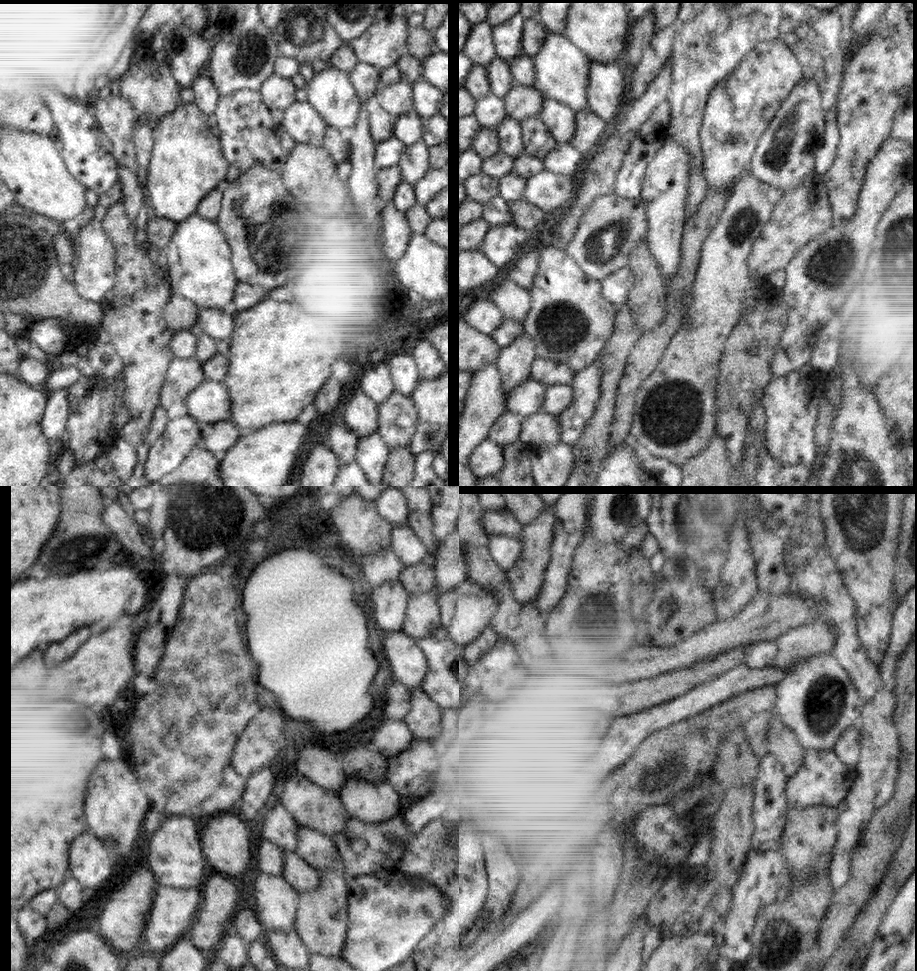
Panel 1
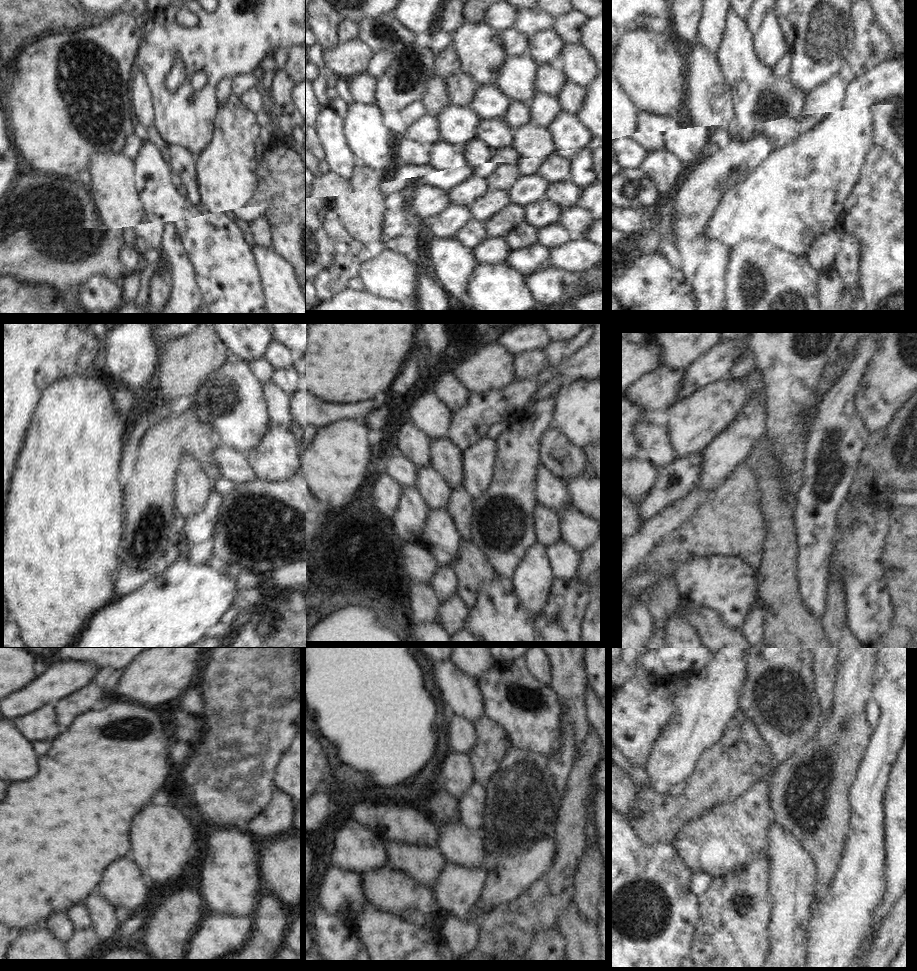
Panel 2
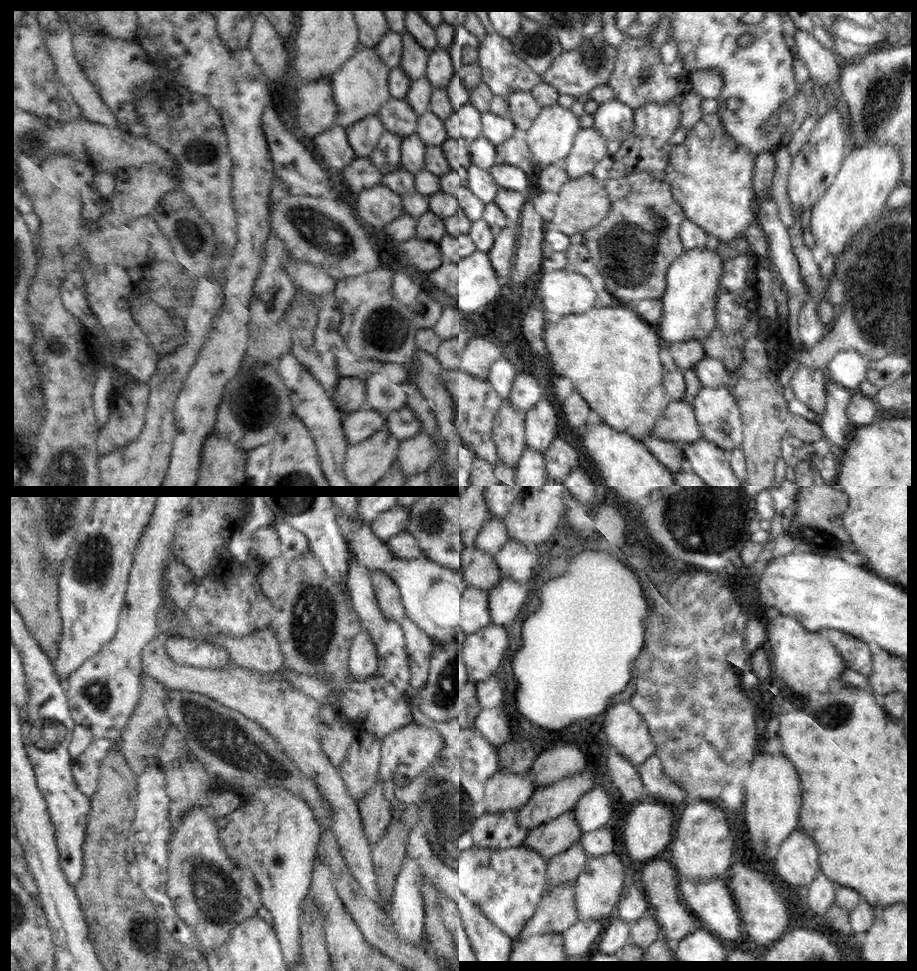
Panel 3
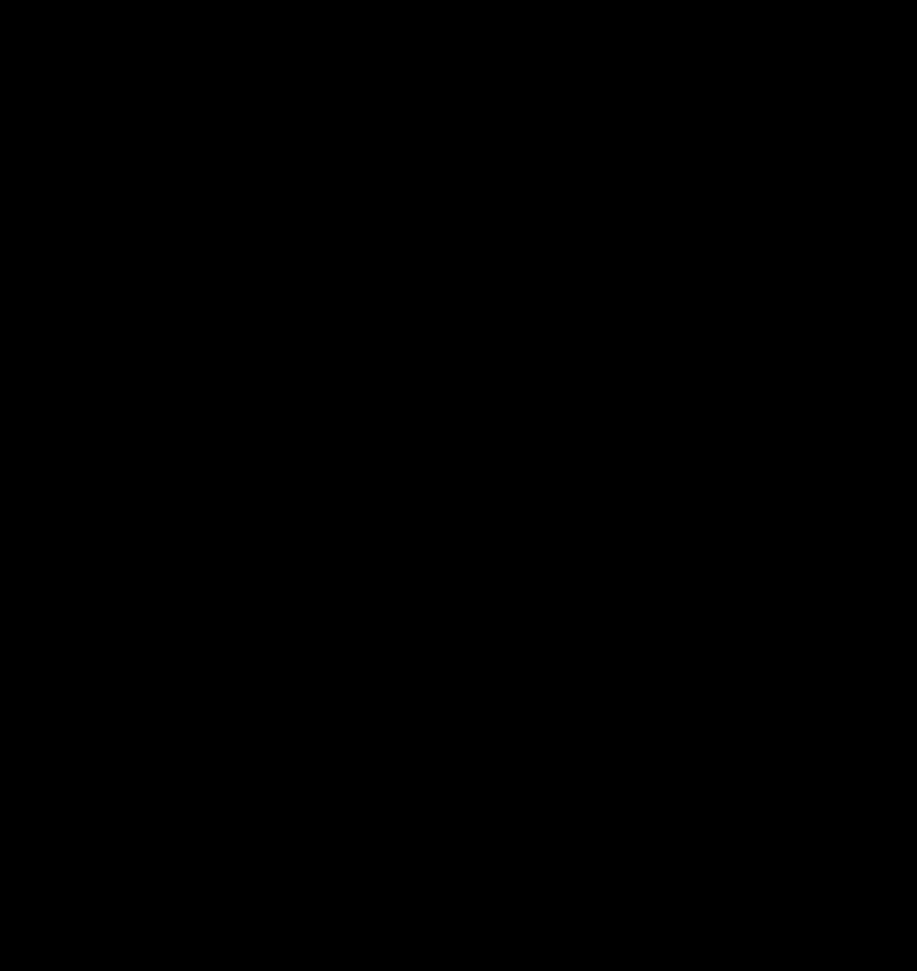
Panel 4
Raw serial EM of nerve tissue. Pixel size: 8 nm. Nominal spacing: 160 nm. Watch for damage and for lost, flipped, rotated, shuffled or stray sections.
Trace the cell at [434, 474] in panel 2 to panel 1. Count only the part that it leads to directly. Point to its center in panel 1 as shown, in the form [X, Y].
[372, 455]

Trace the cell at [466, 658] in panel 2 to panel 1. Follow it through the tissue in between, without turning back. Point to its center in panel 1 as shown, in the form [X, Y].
[422, 617]

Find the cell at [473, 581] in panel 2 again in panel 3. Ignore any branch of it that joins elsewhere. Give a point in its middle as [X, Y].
[470, 515]

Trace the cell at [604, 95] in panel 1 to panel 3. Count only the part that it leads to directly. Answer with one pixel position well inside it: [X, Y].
[316, 109]

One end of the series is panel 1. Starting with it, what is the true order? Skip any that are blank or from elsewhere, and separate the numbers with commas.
1, 3, 2

